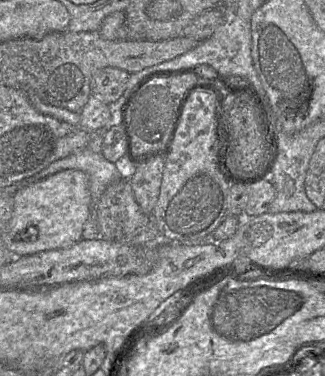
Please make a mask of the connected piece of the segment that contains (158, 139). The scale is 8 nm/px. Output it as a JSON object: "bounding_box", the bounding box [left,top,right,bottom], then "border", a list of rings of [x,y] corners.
{"bounding_box":[127,73,210,159],"border":[[[186,73],[170,77],[156,77],[141,88],[127,112],[132,152],[135,158],[140,159],[166,149],[180,99],[192,85],[207,80],[210,79],[203,79],[196,73]]]}

